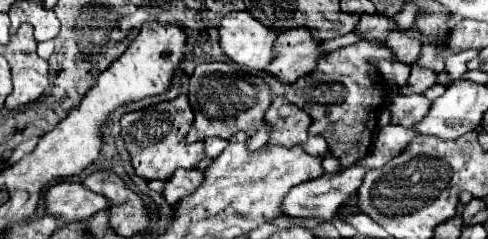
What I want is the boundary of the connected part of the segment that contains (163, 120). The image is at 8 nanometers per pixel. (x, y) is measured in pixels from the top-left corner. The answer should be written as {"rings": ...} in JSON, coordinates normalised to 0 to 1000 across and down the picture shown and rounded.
{"rings":[[[369,397],[352,423],[328,423],[299,464],[270,464],[246,490],[246,565],[254,582],[258,632],[266,640],[270,699],[291,749],[344,749],[365,699],[393,707],[418,657],[414,598],[385,607],[377,565],[393,531],[398,473],[389,456],[385,406]]]}

